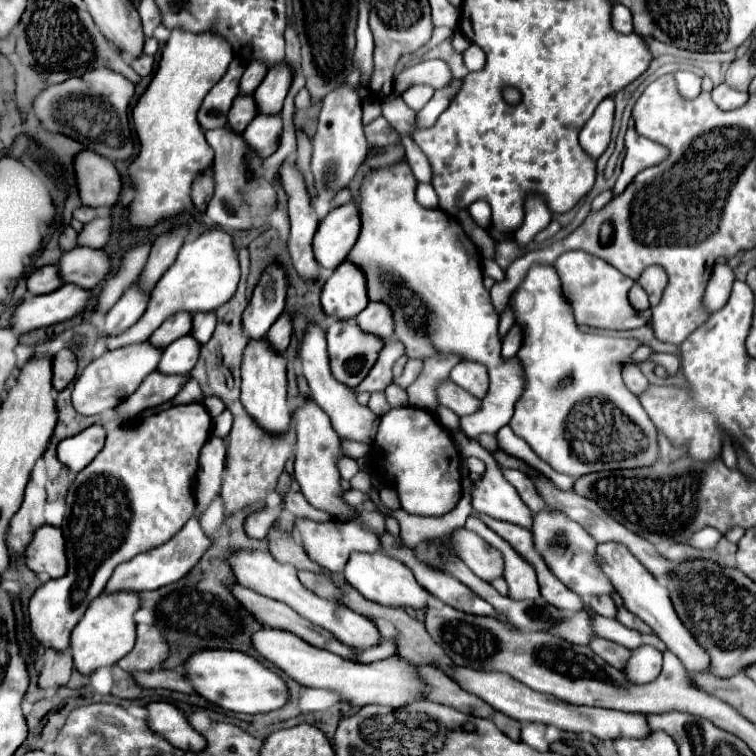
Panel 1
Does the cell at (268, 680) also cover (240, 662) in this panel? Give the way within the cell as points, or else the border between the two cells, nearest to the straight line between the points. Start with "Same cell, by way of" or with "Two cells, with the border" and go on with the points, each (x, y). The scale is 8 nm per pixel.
Same cell, by way of (254, 671)

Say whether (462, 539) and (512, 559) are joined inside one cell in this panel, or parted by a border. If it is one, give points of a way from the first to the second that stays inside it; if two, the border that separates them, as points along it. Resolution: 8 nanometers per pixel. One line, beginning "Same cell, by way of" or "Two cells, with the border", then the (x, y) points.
Two cells, with the border (465, 528), (477, 533), (482, 539), (486, 540), (486, 543), (502, 552), (503, 562), (505, 563), (502, 579)

